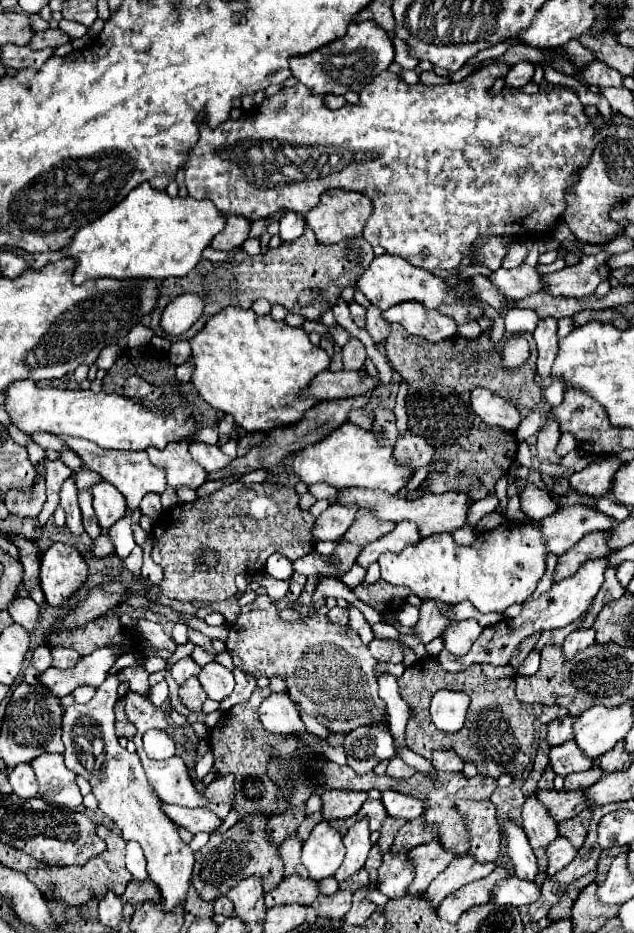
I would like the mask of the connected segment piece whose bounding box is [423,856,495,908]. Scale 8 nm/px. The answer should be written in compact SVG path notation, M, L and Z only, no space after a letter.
M461 856L455 858L427 888L427 892L423 894L423 898L437 908L445 896L453 894L455 890L459 890L461 886L465 886L467 882L475 882L481 880L485 876L489 876L495 870L495 862L493 864L477 864L471 856Z

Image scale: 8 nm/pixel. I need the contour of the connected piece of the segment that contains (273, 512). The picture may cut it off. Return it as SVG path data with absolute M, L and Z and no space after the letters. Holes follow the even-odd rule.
M235 480L209 496L165 510L151 530L151 558L163 568L159 594L179 602L223 602L237 593L235 576L261 570L269 554L281 552L291 562L309 554L315 546L311 536L315 518L299 510L297 500L293 488L267 482L245 486ZM207 548L219 552L217 568L209 570L195 558L197 550Z

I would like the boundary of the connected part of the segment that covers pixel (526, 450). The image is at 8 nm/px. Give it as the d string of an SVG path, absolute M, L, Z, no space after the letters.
M526 442L518 444L516 461L529 469L533 468L531 451Z

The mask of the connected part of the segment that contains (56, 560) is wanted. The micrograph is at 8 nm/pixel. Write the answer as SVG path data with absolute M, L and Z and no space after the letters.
M53 542L41 556L41 588L51 606L61 606L87 578L87 564L75 546Z

